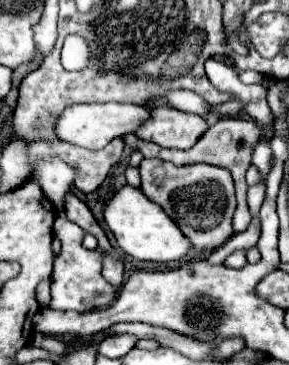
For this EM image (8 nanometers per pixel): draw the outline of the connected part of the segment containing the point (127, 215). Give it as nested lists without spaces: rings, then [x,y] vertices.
[[[124,186],[120,188],[104,206],[104,220],[108,228],[114,232],[118,246],[136,260],[152,260],[152,262],[172,262],[180,260],[192,248],[190,240],[182,234],[182,230],[166,216],[166,212],[152,200],[148,200],[140,188]]]

